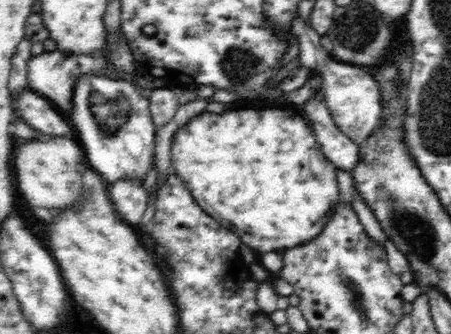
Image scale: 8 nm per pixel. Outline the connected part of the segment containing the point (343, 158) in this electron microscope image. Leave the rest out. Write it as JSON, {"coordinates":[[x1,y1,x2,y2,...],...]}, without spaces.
{"coordinates":[[320,91,306,101,302,116,312,124,316,140,324,156,338,169,352,172,358,164,359,145,350,140,332,120,328,107,324,104]]}

